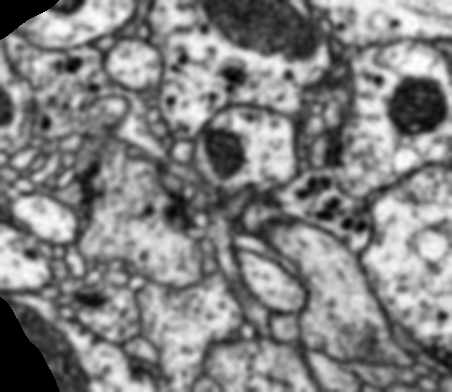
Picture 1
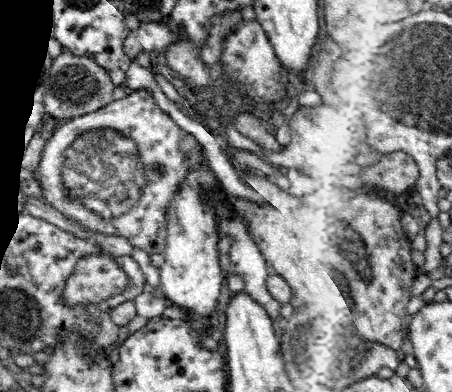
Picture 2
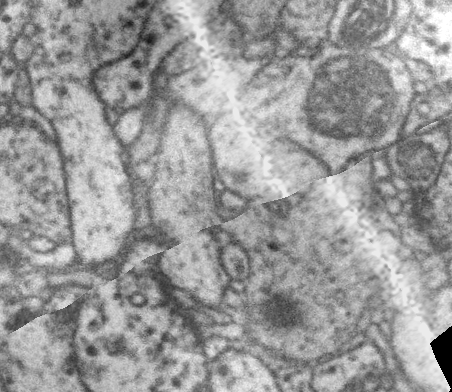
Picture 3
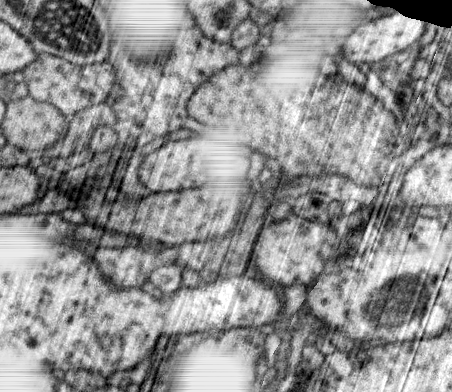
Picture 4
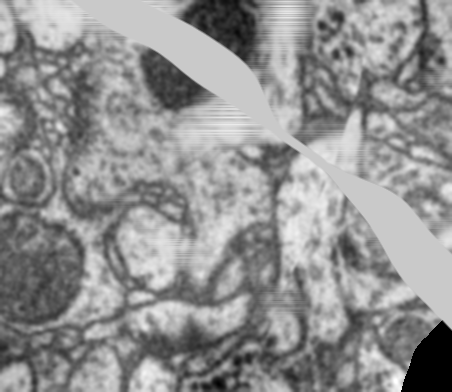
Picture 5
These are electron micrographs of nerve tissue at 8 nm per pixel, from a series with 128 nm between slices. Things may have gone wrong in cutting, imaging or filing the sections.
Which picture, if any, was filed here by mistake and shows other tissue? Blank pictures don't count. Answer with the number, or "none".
none

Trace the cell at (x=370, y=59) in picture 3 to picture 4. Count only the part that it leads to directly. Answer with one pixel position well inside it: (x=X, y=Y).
(x=161, y=57)

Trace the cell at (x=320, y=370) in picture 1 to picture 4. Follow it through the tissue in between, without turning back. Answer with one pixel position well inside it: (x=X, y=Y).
(x=76, y=140)

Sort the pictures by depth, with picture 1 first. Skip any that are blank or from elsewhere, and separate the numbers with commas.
1, 4, 3, 5, 2

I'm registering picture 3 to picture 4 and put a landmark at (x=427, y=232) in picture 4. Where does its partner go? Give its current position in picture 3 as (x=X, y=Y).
(x=182, y=368)

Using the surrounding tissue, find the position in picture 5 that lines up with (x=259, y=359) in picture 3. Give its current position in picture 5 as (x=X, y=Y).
(x=246, y=0)

